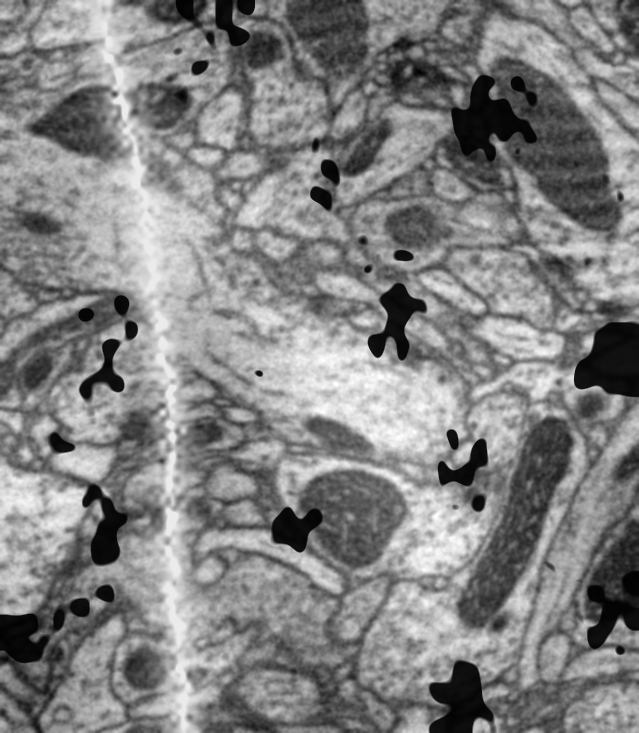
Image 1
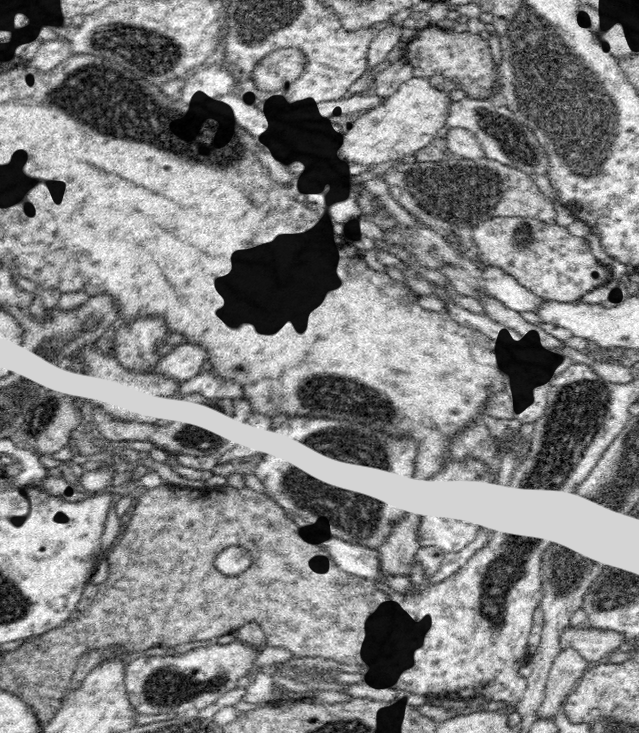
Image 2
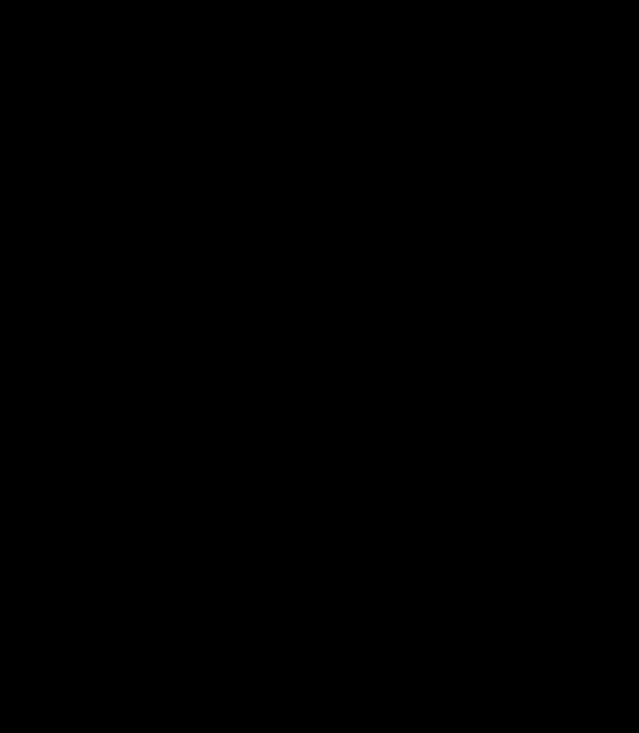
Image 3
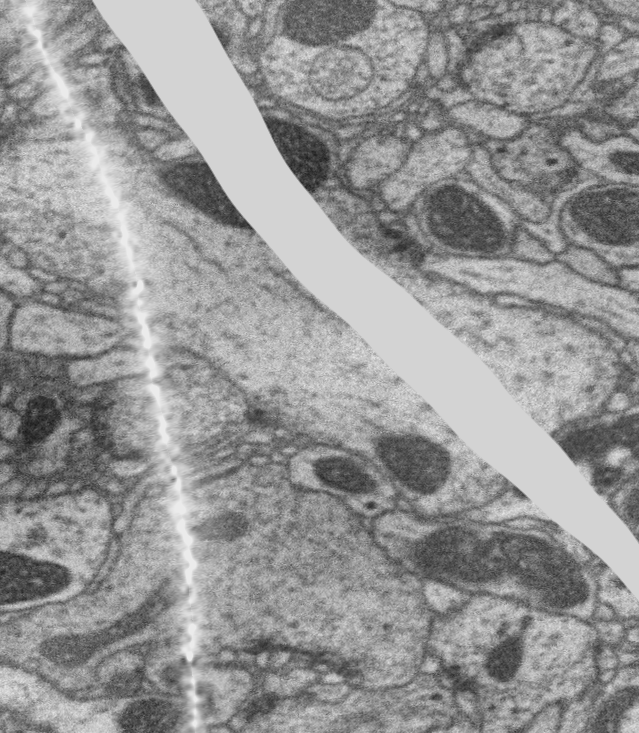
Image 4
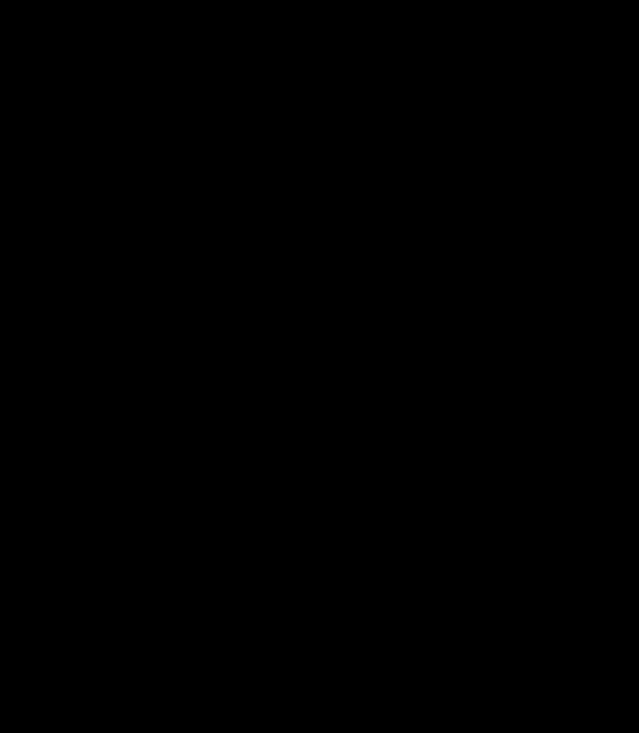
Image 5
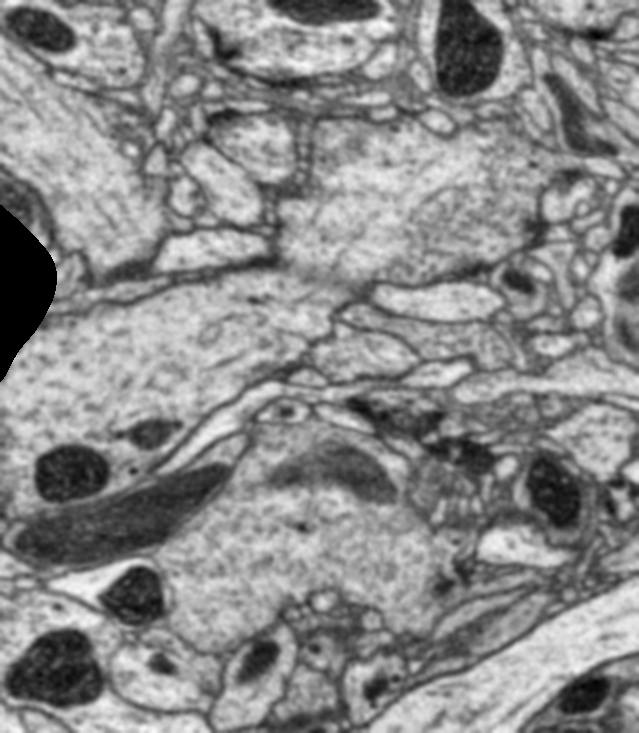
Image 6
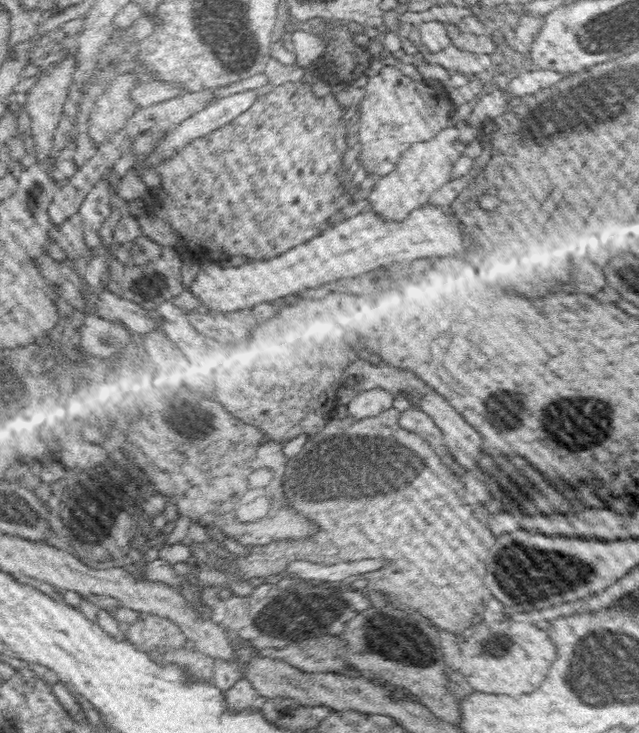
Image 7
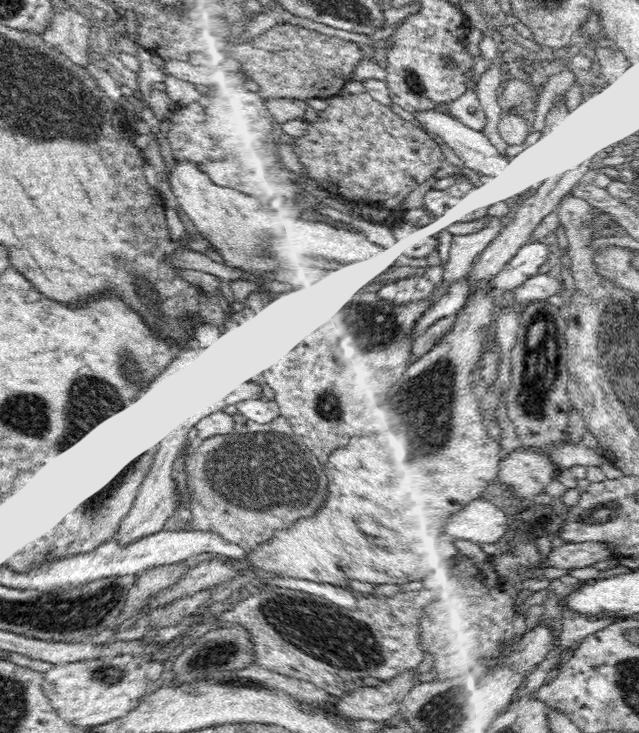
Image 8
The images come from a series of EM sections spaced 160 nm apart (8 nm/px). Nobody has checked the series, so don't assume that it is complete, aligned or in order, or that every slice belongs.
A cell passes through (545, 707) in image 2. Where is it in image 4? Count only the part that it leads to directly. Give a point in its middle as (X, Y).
(571, 729)

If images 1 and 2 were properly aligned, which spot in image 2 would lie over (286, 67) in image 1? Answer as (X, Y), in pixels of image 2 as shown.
(275, 42)

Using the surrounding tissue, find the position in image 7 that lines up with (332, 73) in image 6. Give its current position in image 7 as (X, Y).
(337, 42)

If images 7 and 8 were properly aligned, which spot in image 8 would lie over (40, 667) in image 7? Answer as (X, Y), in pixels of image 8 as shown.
(618, 641)

